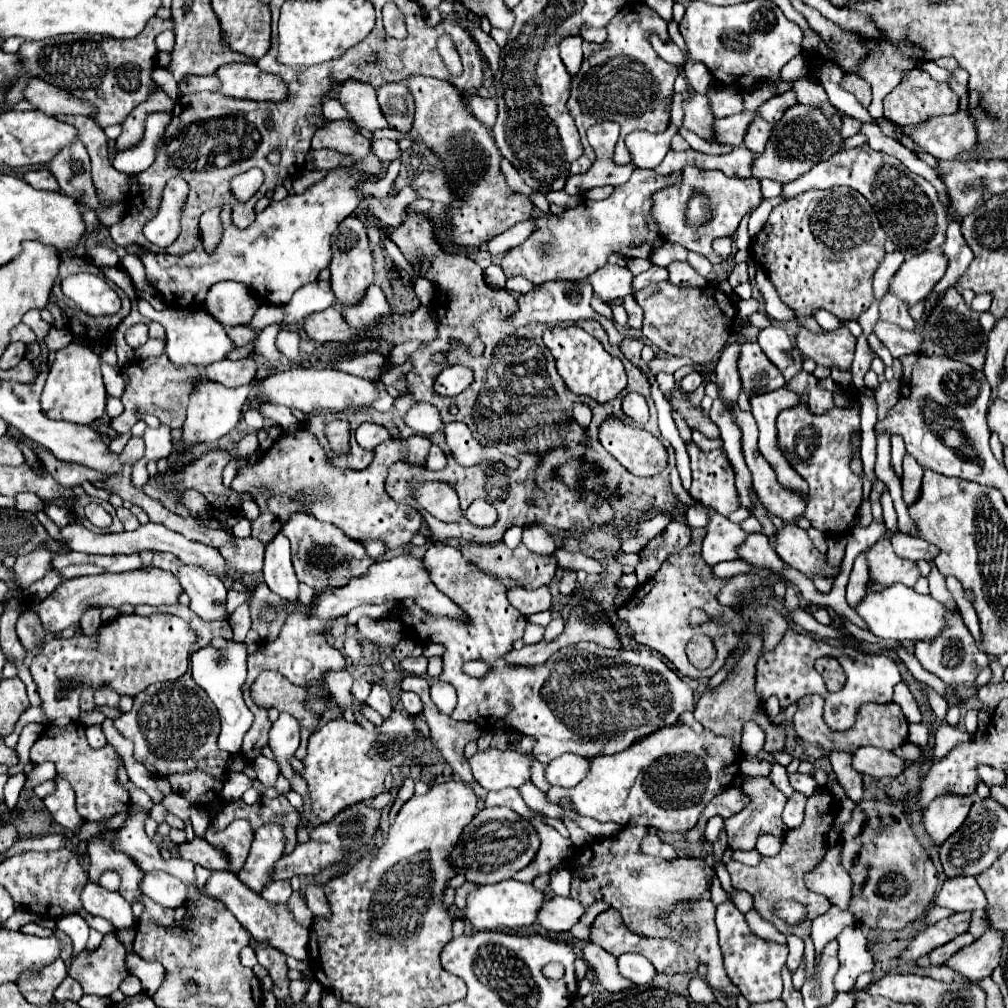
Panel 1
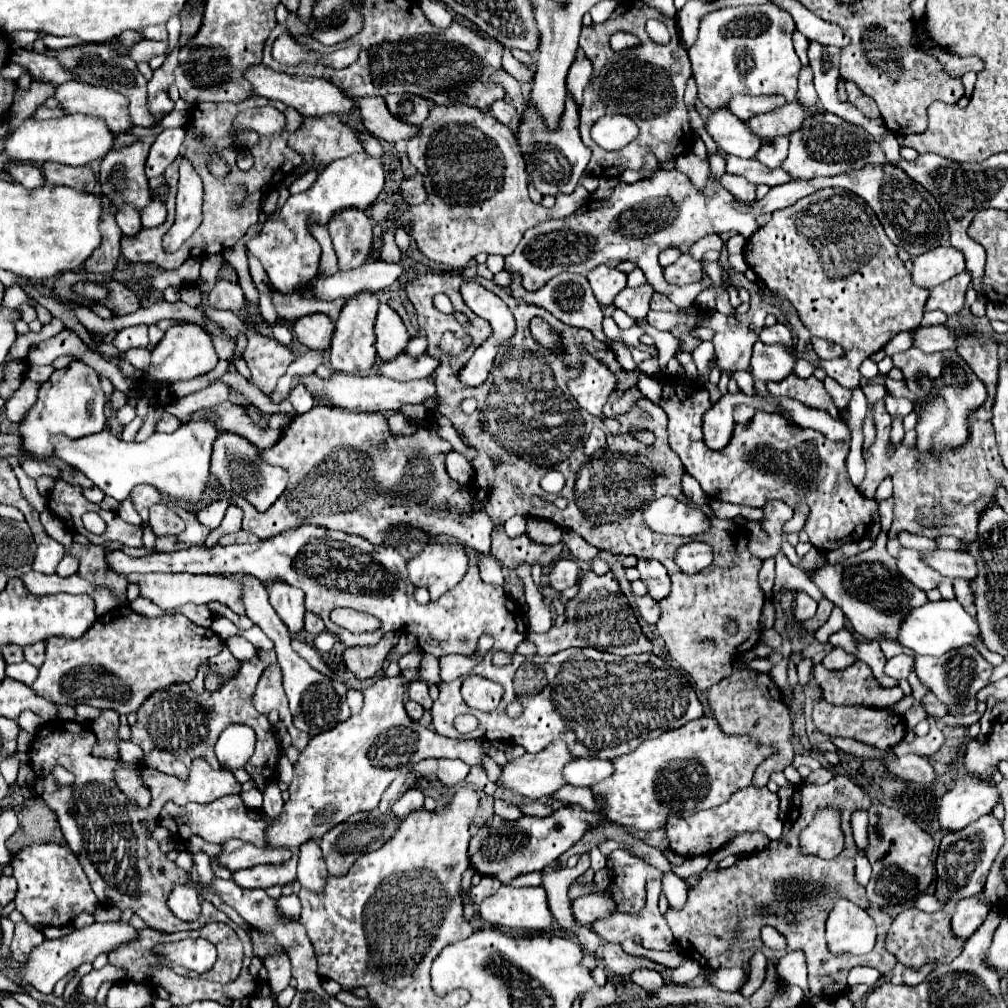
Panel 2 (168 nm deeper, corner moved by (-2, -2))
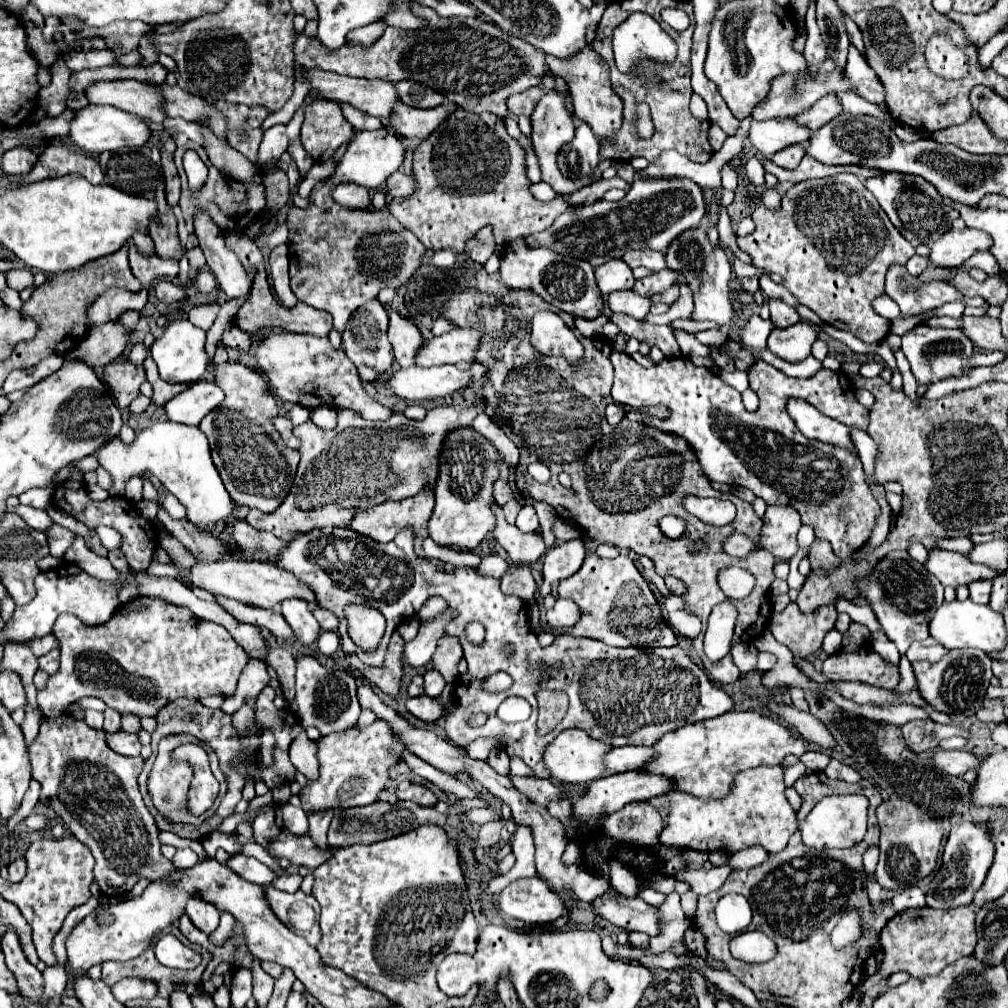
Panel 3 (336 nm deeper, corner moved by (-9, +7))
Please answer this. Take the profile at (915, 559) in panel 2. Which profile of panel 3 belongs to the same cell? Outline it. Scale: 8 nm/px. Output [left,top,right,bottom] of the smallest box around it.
[925,550,997,588]

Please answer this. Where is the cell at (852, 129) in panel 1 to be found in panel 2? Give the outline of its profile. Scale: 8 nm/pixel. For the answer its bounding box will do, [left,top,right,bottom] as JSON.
[808,41,886,137]

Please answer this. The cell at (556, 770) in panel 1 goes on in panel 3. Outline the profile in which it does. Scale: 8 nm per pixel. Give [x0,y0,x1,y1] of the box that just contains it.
[603,746,653,774]

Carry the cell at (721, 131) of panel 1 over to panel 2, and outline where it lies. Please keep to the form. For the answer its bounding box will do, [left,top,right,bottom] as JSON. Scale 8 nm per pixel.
[746,103,808,139]

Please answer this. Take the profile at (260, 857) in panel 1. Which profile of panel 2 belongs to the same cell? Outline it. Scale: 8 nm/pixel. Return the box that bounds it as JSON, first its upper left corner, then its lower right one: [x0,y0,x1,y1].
[268,675,490,849]

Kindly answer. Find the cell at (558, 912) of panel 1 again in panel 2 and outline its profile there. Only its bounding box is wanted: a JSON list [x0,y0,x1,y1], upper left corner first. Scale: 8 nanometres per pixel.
[572,889,618,925]

